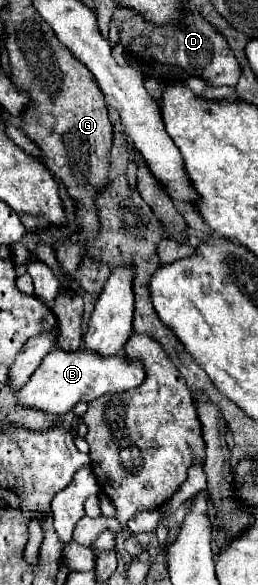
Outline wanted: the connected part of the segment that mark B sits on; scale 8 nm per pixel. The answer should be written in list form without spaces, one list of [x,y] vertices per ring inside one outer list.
[[[53,349],[43,357],[39,369],[31,375],[27,385],[17,393],[19,405],[43,411],[47,415],[65,415],[73,411],[79,401],[93,401],[107,393],[121,393],[137,387],[145,379],[145,371],[141,365],[123,361],[123,355],[101,357],[91,351],[75,351],[65,353],[61,349]]]

